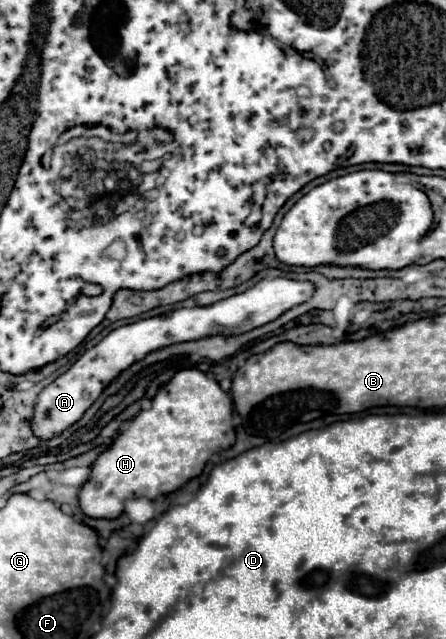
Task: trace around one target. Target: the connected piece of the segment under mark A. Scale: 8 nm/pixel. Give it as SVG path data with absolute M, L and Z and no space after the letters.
M265 278L247 292L235 294L213 306L179 308L165 316L145 318L111 330L97 346L87 350L65 374L61 374L39 394L33 410L33 420L29 424L33 436L39 440L51 440L59 436L63 430L67 430L71 424L79 422L83 414L91 408L91 404L103 394L103 390L121 376L121 372L125 372L131 364L143 360L153 350L161 350L177 342L209 338L217 334L233 334L233 336L245 334L253 328L259 328L279 318L283 312L291 310L293 306L309 300L313 290L315 288L311 282L297 282L289 278Z

